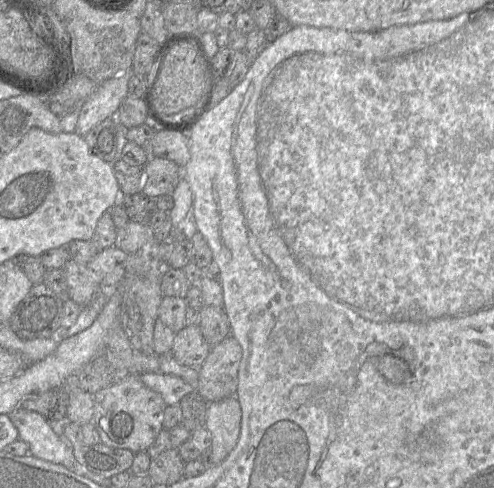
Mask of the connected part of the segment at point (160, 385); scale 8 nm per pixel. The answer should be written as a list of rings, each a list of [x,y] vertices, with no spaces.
[[[149,372],[141,374],[140,378],[147,387],[162,396],[167,406],[179,405],[183,396],[195,390],[194,387],[175,375]]]

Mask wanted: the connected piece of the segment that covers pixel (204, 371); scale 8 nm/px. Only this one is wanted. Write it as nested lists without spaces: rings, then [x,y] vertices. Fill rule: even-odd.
[[[228,336],[216,346],[198,368],[197,392],[208,403],[235,396],[238,387],[238,370],[242,358],[242,348],[232,336]]]

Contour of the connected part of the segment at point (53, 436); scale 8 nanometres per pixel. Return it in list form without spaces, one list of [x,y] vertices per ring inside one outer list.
[[[21,407],[9,415],[19,439],[28,445],[29,454],[66,468],[75,465],[72,447],[53,431],[45,417]]]

